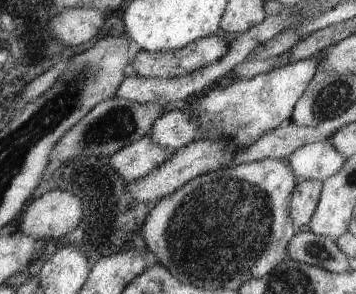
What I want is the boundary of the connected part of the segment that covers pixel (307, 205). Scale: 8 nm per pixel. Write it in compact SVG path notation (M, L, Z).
M303 180L295 187L289 202L289 219L297 229L309 224L323 187L322 181Z

